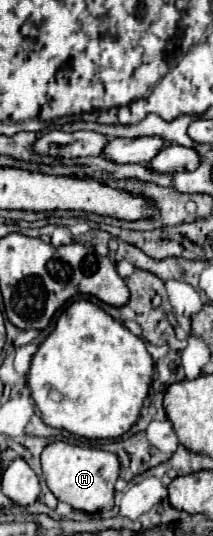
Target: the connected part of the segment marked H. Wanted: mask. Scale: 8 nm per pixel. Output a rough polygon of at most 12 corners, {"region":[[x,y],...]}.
{"region":[[64,441],[42,452],[52,494],[74,510],[114,506],[118,456]]}

